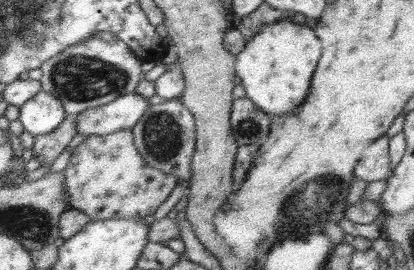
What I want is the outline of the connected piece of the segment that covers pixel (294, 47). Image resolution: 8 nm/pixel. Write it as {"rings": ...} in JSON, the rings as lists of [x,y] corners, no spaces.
{"rings":[[[284,17],[278,23],[266,26],[258,35],[250,39],[249,43],[238,53],[235,61],[235,73],[242,80],[247,98],[260,110],[279,117],[293,115],[307,99],[311,77],[315,73],[317,61],[321,55],[321,43],[311,28],[294,24]]]}

